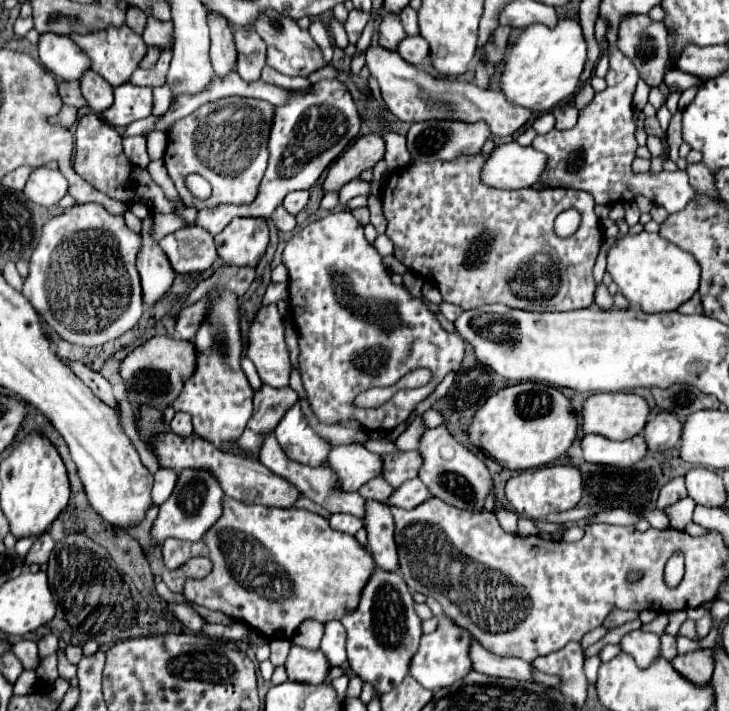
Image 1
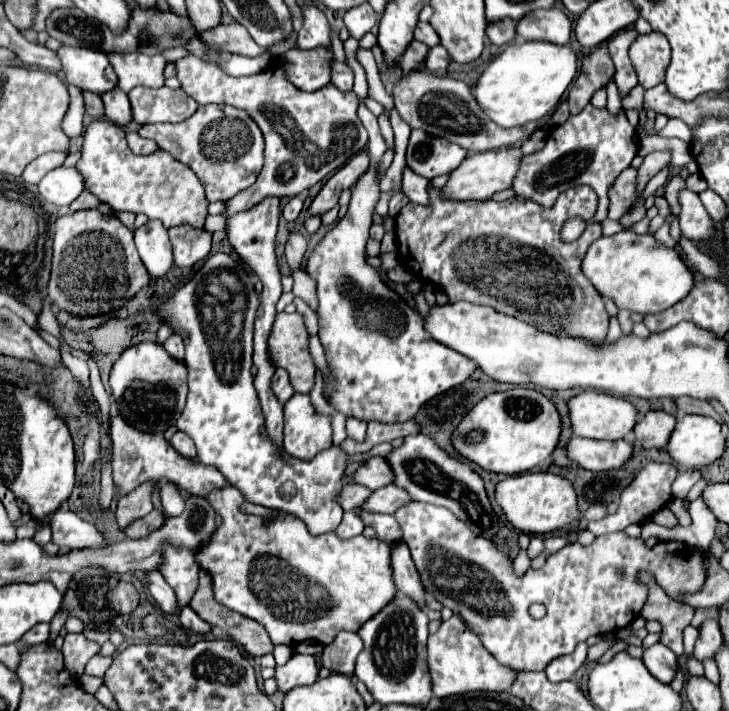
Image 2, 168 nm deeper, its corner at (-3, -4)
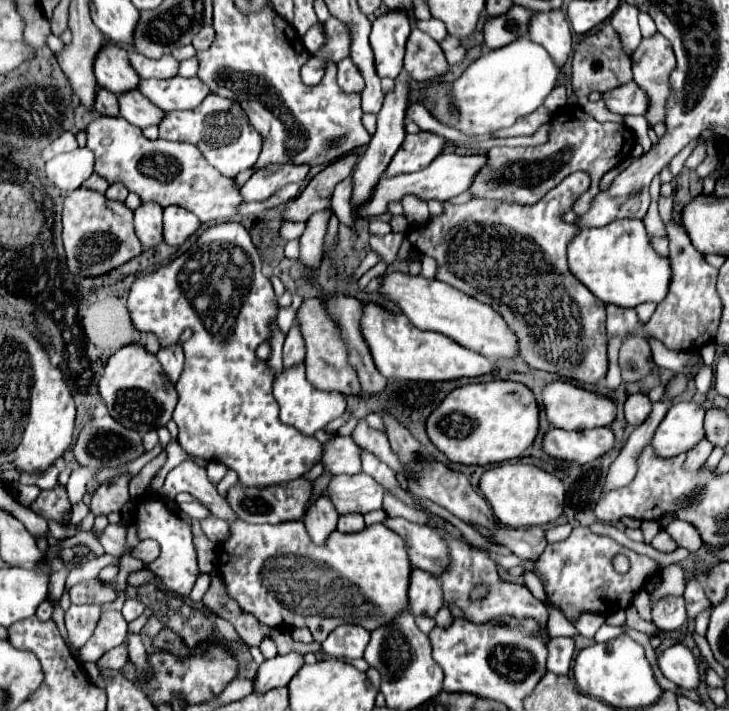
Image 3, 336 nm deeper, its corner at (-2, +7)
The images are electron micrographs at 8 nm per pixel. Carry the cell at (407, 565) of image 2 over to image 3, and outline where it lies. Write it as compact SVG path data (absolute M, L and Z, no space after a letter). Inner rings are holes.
M414 569L412 571L412 579L410 579L408 599L410 599L410 611L414 615L436 617L436 613L444 605L442 585L430 573L424 573L420 569Z

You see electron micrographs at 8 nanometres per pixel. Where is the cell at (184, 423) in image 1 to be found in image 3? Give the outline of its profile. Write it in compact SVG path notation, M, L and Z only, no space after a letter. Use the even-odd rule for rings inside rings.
M182 463L176 469L172 469L164 481L164 487L160 489L160 497L164 501L174 501L174 497L178 493L190 493L198 503L202 503L214 517L232 523L236 521L236 513L232 513L230 505L220 497L220 493L216 491L216 485L208 481L206 473L202 467L198 467L196 463Z

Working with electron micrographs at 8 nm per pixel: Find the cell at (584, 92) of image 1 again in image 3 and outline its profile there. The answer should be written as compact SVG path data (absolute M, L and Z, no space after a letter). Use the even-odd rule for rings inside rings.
M610 23L602 25L596 33L584 35L572 59L572 87L580 99L588 99L590 91L610 91L632 81L632 57L620 49L620 39Z

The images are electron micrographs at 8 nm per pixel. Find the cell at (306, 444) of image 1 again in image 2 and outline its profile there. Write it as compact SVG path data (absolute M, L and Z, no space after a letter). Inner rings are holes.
M295 394L285 404L285 450L299 460L313 456L331 442L331 416L317 414L307 394Z

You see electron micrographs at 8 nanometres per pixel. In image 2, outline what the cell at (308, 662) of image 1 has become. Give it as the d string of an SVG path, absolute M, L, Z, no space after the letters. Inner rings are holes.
M293 654L291 660L283 666L277 666L275 678L281 692L289 692L295 686L309 686L317 680L319 666L315 656L307 654Z

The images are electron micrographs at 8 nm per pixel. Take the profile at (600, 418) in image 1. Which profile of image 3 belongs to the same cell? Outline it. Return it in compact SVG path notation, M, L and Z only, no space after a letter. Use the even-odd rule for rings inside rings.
M564 381L548 383L542 389L540 407L542 407L548 423L552 427L558 427L564 431L586 431L586 429L594 429L594 427L608 427L616 417L616 405L612 399L596 395L588 389L582 389L572 383L564 383Z

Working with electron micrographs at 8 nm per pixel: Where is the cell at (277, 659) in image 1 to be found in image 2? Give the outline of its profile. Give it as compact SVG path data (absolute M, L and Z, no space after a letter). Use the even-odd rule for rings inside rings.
M279 644L279 646L275 646L273 656L277 660L277 666L283 666L293 656L293 648L291 646L285 646L285 644Z

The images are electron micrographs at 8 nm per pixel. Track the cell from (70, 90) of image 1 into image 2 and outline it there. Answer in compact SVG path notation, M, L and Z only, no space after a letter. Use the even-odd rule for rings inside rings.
M83 92L83 100L85 100L85 112L99 120L103 118L103 102L101 102L101 96L95 94L95 92Z

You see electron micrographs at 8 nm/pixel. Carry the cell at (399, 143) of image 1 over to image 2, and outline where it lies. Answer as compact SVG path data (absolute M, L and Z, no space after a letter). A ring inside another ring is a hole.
M331 30L331 43L335 60L345 63L346 54L343 48L343 42L340 40L338 33L333 30Z

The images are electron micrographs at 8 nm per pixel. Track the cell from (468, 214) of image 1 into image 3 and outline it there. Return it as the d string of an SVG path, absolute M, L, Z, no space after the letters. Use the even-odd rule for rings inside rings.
M572 173L568 175L558 187L554 187L540 203L536 205L510 205L510 203L502 203L502 201L478 201L478 199L470 199L468 203L462 203L462 205L452 205L452 203L444 203L444 215L440 217L432 217L430 223L426 223L424 227L420 229L414 229L412 235L410 235L410 241L412 245L432 257L436 261L436 279L452 285L454 289L460 289L464 293L468 293L470 297L474 297L476 301L484 303L484 305L492 305L496 309L496 313L500 313L504 317L504 321L508 321L508 327L516 333L518 341L520 341L520 357L524 359L524 363L528 363L530 367L534 369L540 369L540 371L548 371L548 373L554 373L558 377L568 377L568 379L576 379L576 381L582 381L586 385L596 385L602 377L606 377L606 371L608 371L608 337L606 337L606 305L602 301L598 301L570 271L568 271L568 261L566 261L566 247L568 243L576 237L578 229L574 225L568 225L560 219L560 215L568 209L572 209L572 203L588 189L590 185L590 179L586 173Z

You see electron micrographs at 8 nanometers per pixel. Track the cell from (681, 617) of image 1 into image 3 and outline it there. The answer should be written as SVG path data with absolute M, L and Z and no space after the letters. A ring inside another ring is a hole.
M602 625L600 629L598 629L598 633L596 633L596 643L606 643L606 641L610 641L610 639L614 639L614 637L618 637L622 633L622 627L612 627L612 625Z

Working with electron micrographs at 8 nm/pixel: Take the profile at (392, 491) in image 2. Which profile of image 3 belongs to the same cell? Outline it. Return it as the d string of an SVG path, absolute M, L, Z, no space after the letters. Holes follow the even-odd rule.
M366 473L332 475L326 495L334 503L338 515L366 515L374 509L382 509L384 487Z

